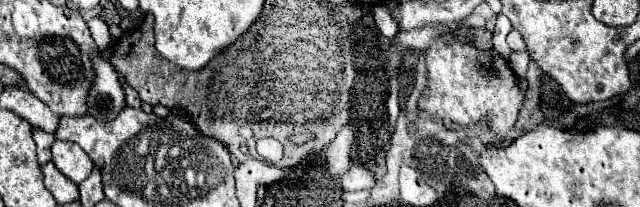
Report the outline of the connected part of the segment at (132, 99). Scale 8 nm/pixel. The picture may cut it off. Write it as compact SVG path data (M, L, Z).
M119 73L119 81L123 83L123 93L125 93L125 103L129 105L129 107L139 107L139 103L141 103L141 99L139 99L139 95L137 95L137 91L133 89L133 87L129 87L127 83L125 83L125 77Z

